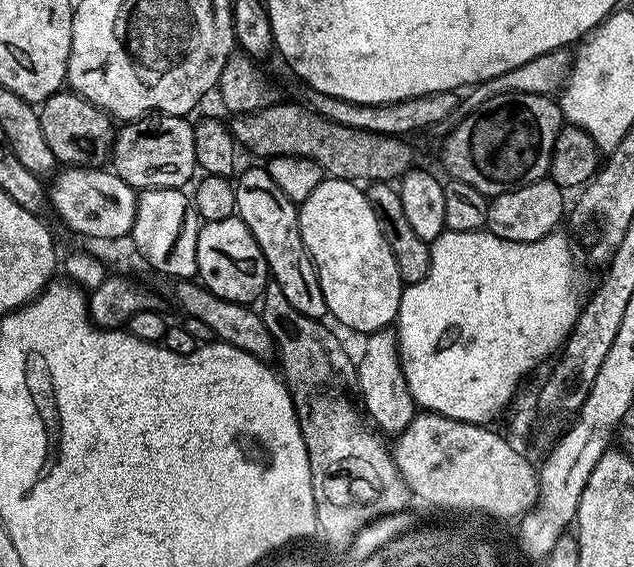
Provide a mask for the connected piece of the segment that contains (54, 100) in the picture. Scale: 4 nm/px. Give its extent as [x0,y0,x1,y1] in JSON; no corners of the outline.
[39,91,115,167]

